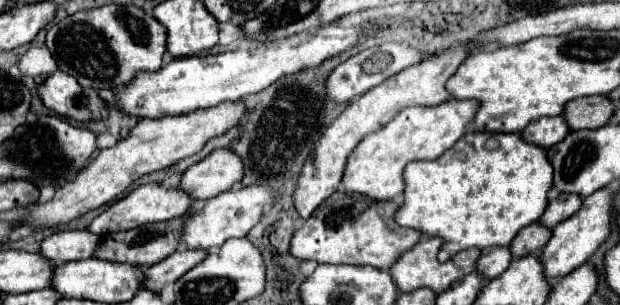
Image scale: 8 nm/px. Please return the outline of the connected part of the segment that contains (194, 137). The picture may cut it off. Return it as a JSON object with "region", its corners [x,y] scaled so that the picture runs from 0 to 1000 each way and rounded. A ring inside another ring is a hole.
{"region":[[[365,331],[365,344],[348,344],[345,357],[323,357],[319,370],[306,370],[300,384],[261,384],[261,397],[223,397],[223,410],[210,430],[210,443],[190,462],[177,489],[165,489],[158,515],[126,567],[119,600],[106,600],[90,620],[87,652],[77,666],[48,672],[48,705],[39,718],[39,738],[52,751],[87,744],[94,731],[110,731],[145,685],[158,685],[161,672],[197,639],[219,587],[271,554],[297,515],[319,502],[339,456],[361,443],[374,416],[381,416],[400,370],[400,351],[390,331]]]}

